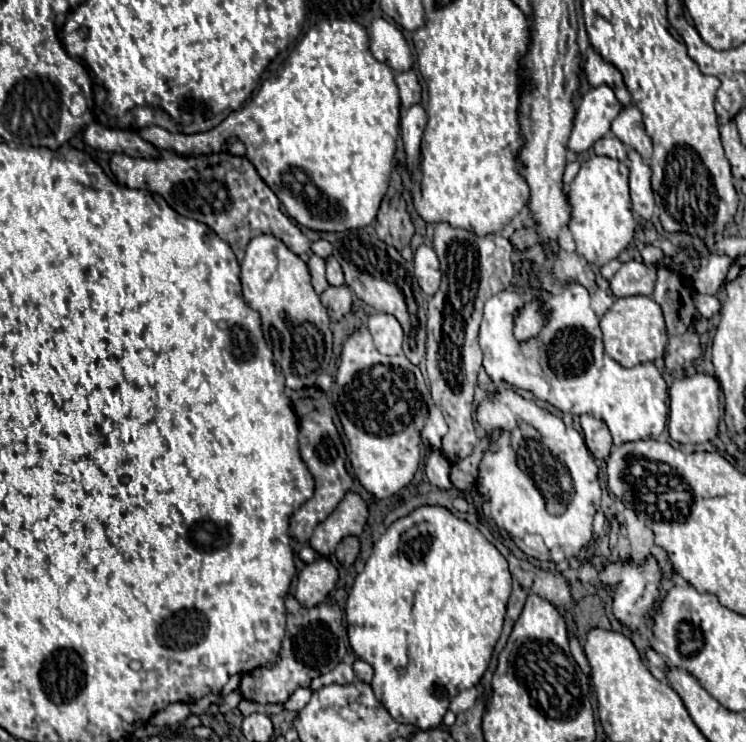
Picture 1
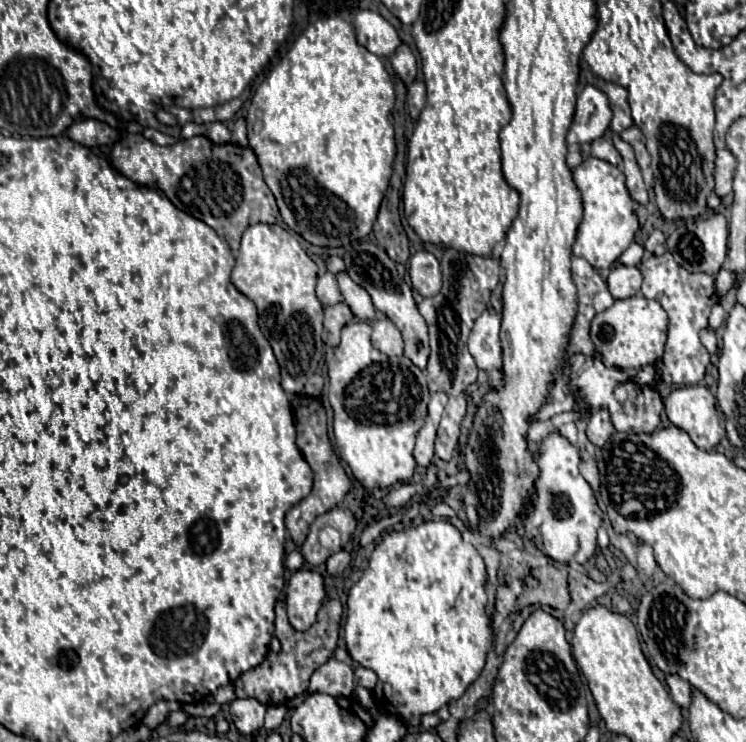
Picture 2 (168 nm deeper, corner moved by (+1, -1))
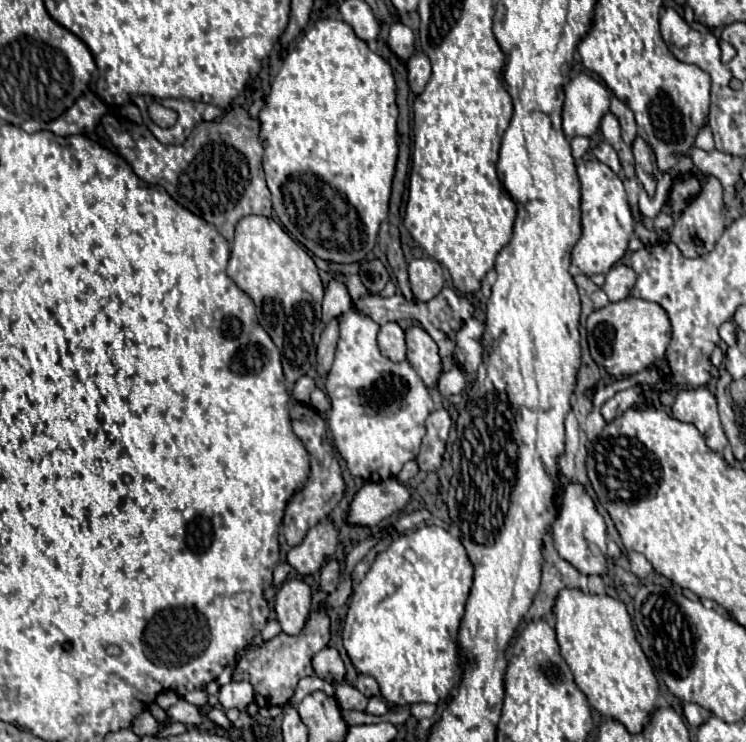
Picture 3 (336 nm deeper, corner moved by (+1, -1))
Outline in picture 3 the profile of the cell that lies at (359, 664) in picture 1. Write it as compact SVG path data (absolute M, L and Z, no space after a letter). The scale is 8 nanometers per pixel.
M359 674L357 678L357 690L361 690L365 696L377 696L379 694L379 686L377 686L377 680L371 678L371 676L365 676L365 674Z

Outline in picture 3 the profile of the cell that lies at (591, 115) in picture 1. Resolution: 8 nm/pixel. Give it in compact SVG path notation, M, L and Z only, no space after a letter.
M579 74L565 86L563 132L567 140L575 136L593 136L607 112L609 92L601 82L587 74Z

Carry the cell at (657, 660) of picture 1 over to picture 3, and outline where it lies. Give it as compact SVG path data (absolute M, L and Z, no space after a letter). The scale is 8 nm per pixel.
M685 702L683 704L683 714L685 714L685 718L691 726L699 726L703 720L707 720L711 716L709 710L705 710L703 706L699 706L695 702Z

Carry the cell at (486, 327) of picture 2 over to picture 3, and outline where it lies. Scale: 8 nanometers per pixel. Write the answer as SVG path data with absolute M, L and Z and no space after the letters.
M471 318L469 322L465 322L465 326L457 332L455 354L465 372L475 374L483 360L483 344L481 344L483 332L485 332L485 324L477 318Z

